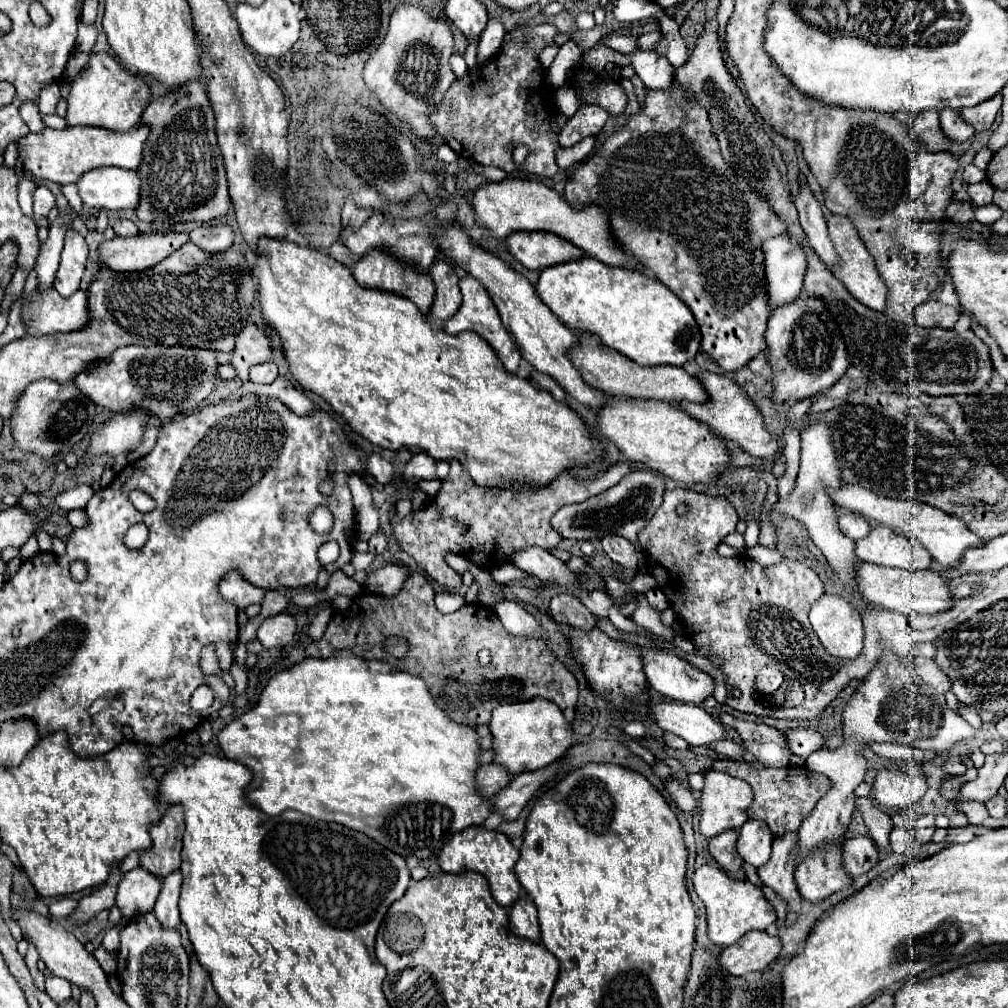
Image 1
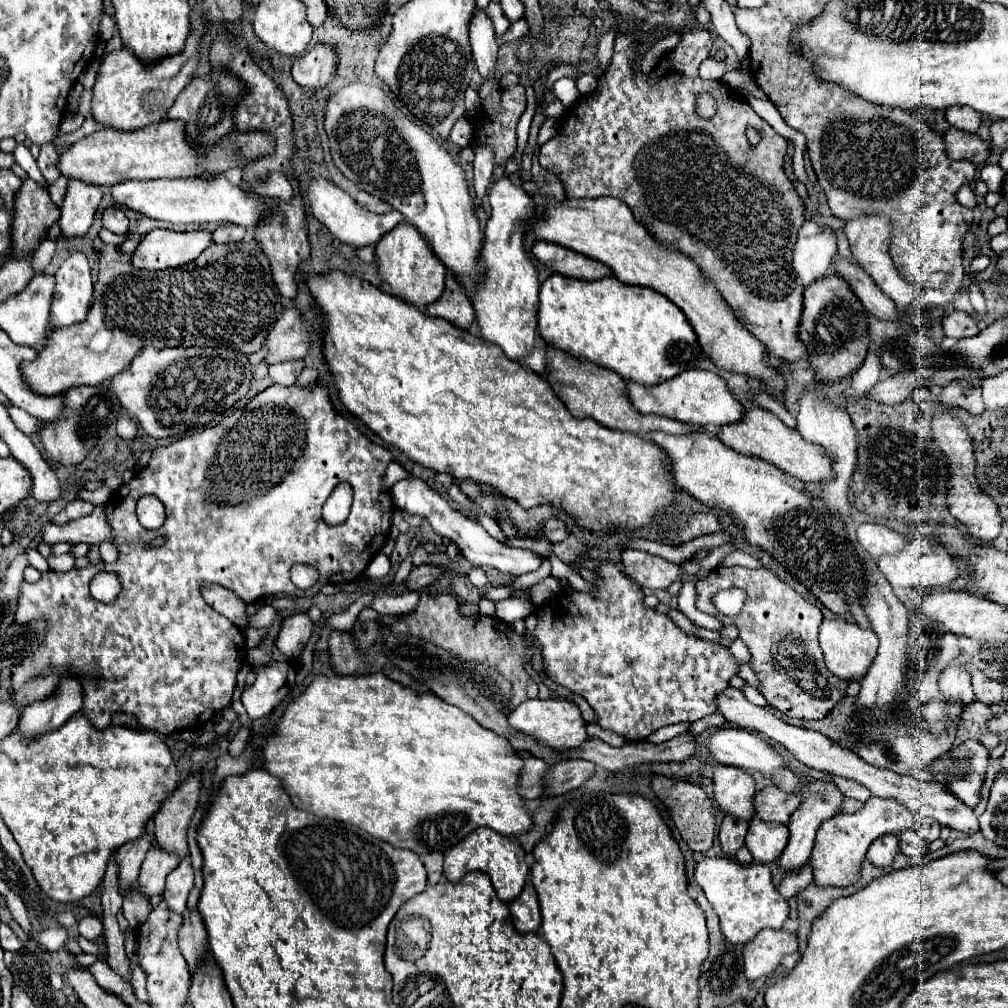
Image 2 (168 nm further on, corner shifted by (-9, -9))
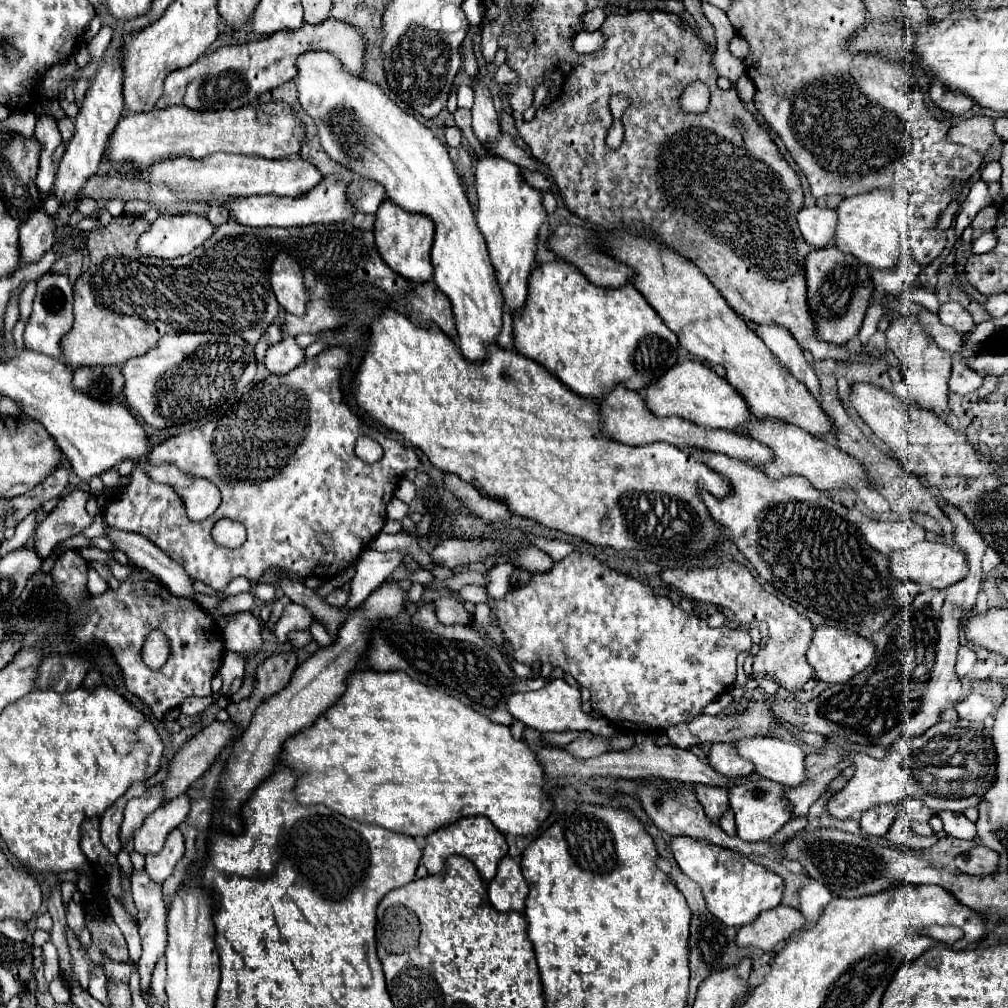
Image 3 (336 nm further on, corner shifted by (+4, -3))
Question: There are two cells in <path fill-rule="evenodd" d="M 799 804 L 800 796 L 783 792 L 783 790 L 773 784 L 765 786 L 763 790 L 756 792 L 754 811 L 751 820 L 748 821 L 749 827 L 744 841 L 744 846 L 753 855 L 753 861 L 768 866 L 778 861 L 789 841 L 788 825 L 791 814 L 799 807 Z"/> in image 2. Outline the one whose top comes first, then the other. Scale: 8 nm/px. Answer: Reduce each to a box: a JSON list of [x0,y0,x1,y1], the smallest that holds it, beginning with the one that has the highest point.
[[754,784,800,825],[744,811,789,866]]

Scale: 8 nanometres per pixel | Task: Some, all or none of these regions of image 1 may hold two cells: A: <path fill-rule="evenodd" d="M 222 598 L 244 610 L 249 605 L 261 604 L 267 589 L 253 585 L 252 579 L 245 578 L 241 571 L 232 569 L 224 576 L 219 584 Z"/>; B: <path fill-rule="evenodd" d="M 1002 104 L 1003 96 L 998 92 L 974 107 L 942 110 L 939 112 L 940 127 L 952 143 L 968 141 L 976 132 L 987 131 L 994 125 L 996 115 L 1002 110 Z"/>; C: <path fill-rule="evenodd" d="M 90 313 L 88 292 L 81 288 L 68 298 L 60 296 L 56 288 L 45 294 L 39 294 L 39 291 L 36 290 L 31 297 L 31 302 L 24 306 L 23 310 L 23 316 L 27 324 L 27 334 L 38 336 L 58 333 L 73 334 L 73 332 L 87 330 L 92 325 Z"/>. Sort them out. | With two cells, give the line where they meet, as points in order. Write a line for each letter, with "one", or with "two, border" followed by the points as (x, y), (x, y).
A: one
B: two, border (959, 110), (961, 118), (975, 132)
C: one

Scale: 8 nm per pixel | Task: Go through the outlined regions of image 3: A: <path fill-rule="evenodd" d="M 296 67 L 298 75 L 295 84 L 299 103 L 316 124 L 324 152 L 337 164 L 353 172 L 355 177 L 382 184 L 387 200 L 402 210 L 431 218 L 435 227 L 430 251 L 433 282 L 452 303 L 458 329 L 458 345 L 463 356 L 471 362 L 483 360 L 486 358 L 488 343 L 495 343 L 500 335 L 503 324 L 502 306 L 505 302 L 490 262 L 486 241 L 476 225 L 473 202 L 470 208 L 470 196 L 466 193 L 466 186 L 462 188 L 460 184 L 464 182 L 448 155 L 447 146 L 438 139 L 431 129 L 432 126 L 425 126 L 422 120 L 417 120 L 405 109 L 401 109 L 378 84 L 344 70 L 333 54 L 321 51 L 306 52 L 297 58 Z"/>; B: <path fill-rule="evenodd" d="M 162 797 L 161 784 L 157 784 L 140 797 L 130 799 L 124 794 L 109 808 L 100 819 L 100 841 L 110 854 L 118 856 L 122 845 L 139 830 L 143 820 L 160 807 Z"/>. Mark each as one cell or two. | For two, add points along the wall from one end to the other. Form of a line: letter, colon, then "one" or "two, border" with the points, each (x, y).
A: one
B: two, border (130, 799), (123, 808), (123, 817), (119, 827), (118, 838), (122, 844)

